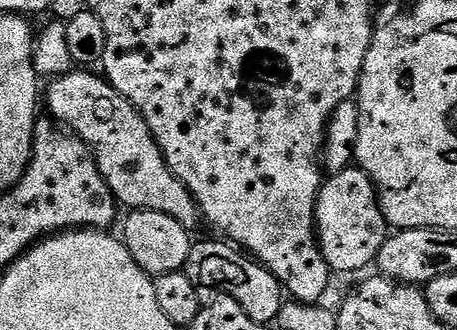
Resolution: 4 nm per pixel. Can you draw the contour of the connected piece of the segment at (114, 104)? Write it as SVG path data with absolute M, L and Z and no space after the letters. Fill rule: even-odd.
M72 70L66 72L64 76L56 76L50 81L51 84L46 85L45 88L45 108L48 108L50 119L54 120L56 124L60 126L66 126L70 131L74 132L76 136L81 137L86 142L87 147L91 150L91 155L94 156L97 166L101 170L101 174L105 178L105 182L109 186L109 190L114 194L116 201L120 205L124 204L124 209L127 210L157 210L157 214L169 214L169 218L177 218L177 222L181 222L181 226L185 226L188 230L195 230L198 224L201 224L201 217L199 215L199 207L197 202L193 198L193 194L189 194L187 187L181 183L180 180L173 174L173 170L169 170L169 166L165 162L163 152L157 146L157 142L151 136L149 126L145 122L145 118L140 114L137 109L130 102L128 102L111 84L107 83L106 79L102 75L96 74L91 70Z

